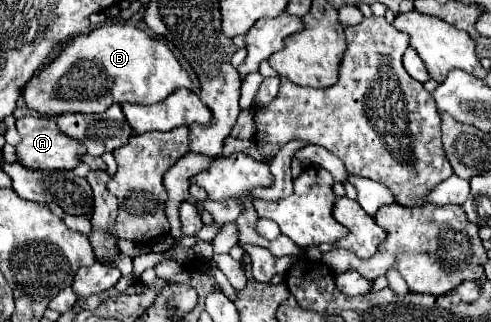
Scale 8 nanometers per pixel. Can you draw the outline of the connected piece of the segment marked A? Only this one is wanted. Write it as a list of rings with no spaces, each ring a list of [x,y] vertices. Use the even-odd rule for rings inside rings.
[[[23,116],[17,120],[17,130],[21,134],[21,144],[17,146],[17,160],[33,170],[73,170],[87,152],[85,144],[65,136],[57,122],[49,116]]]

